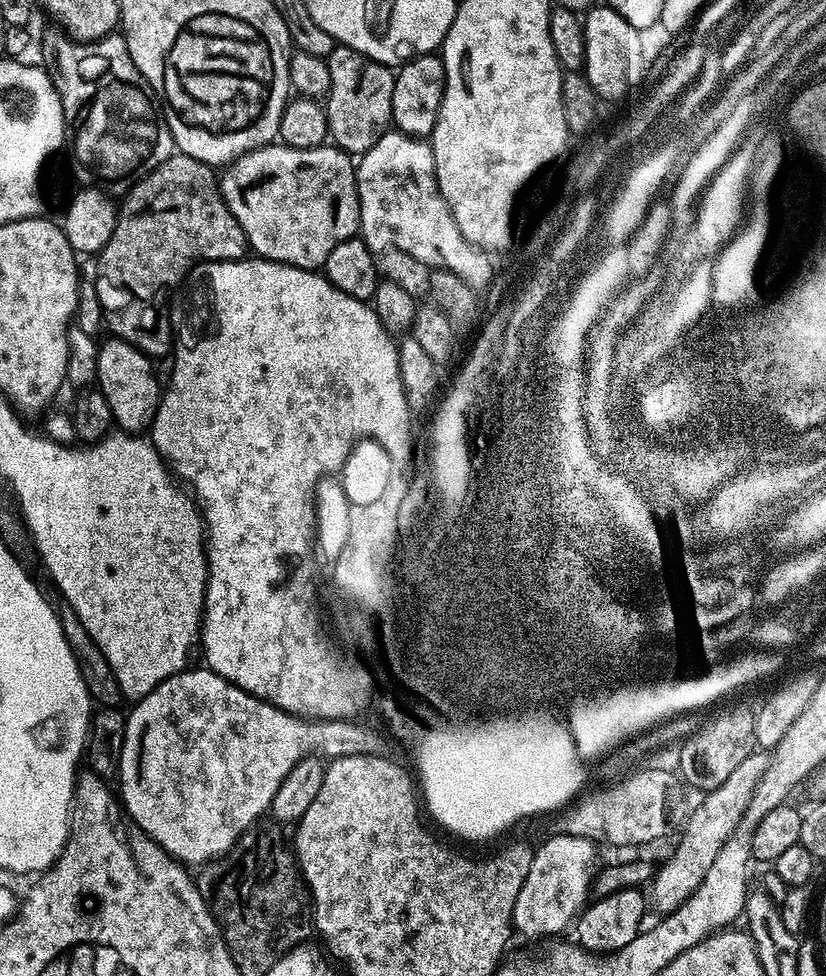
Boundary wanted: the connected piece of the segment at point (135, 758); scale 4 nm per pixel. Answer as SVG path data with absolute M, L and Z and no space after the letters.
M207 666L201 668L185 667L184 671L166 678L150 694L141 696L139 700L131 705L132 713L129 711L126 716L126 734L122 742L122 754L120 755L120 766L118 769L118 796L122 801L122 807L127 819L139 831L145 832L159 848L166 850L174 859L180 861L185 866L203 866L210 860L215 860L231 850L236 845L236 840L243 832L248 831L257 823L260 815L267 813L272 806L274 794L278 794L278 786L294 770L294 766L305 756L311 756L308 748L328 748L332 740L336 740L336 728L304 728L304 719L291 716L281 708L274 707L273 704L266 703L252 696L246 690L234 686L226 678L222 678L218 673L212 671Z

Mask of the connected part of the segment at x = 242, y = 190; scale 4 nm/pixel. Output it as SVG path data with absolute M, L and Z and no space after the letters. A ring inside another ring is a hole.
M273 142L233 160L223 172L219 177L220 193L257 257L320 270L338 242L346 242L359 233L356 164L340 148L291 148Z

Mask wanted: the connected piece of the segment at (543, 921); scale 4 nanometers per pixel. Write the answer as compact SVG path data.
M558 832L540 846L538 844L533 851L526 881L515 899L513 927L530 938L550 936L567 925L569 927L583 909L590 892L594 877L594 851L596 846L592 841L565 832Z

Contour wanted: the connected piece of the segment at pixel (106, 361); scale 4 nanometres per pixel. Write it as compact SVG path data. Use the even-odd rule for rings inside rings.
M108 338L98 347L98 362L96 363L96 384L98 391L106 398L106 402L112 411L112 419L117 429L133 434L143 433L151 429L152 420L156 417L156 407L160 404L162 384L156 381L156 372L152 369L153 361L139 352L134 346L130 346L124 340Z

